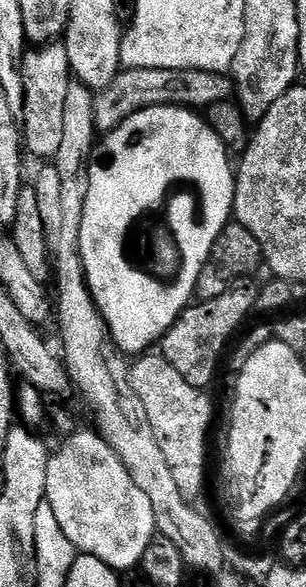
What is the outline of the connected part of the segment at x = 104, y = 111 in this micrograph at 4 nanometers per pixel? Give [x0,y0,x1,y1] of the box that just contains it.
[95,68,234,134]

